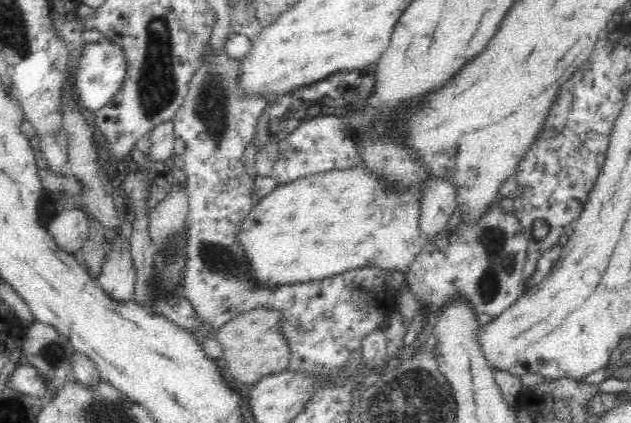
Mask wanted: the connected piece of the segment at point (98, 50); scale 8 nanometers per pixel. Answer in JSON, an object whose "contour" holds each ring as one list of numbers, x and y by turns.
{"contour":[[106,39,85,43,84,50,80,54,80,60,78,60,78,66,75,70,74,92,77,94,75,102,80,107,87,108,88,111,94,113,104,108,122,86,126,78,126,70,126,58,122,47]]}

